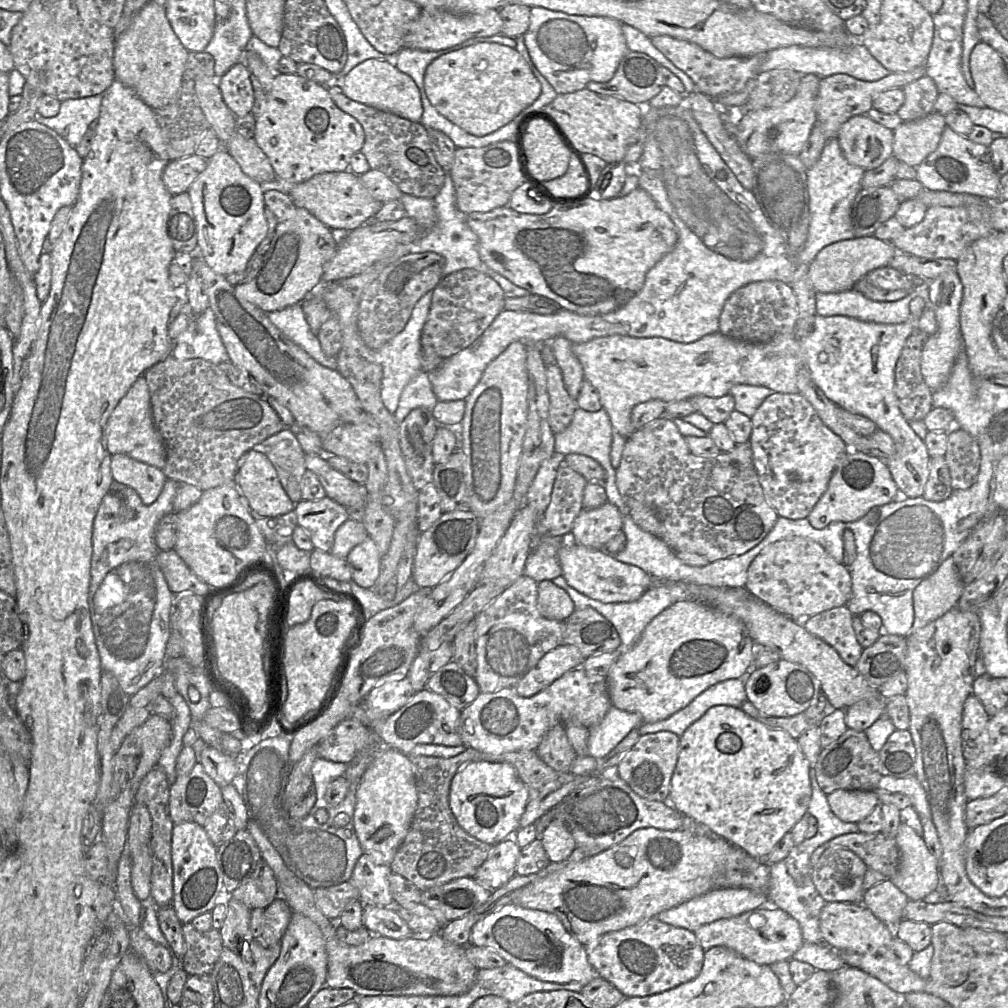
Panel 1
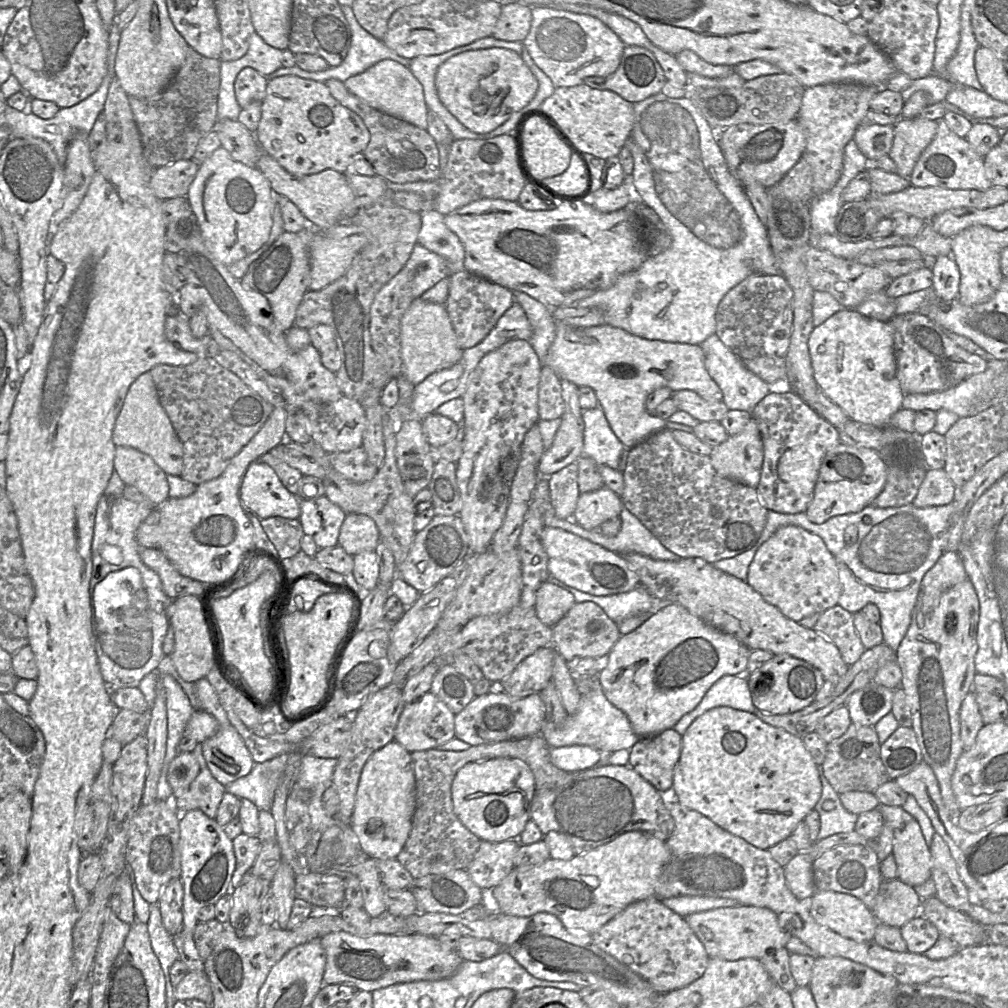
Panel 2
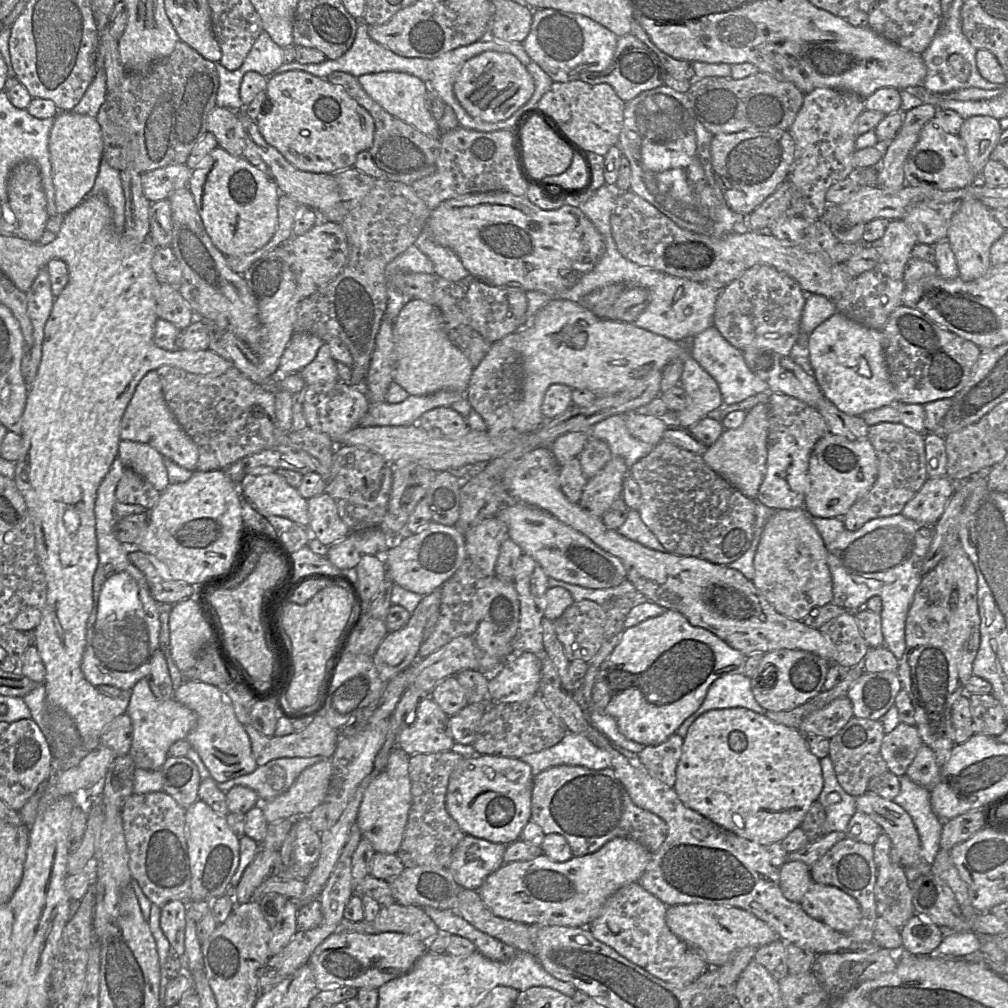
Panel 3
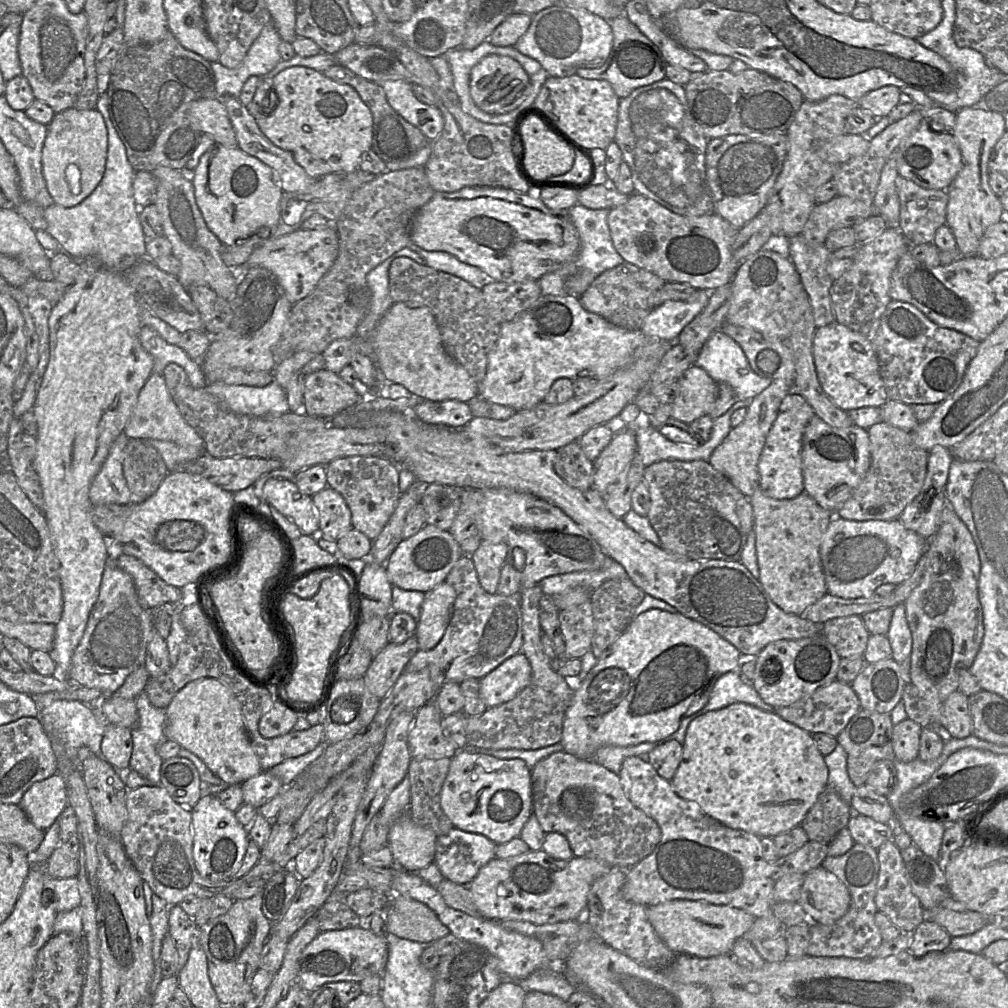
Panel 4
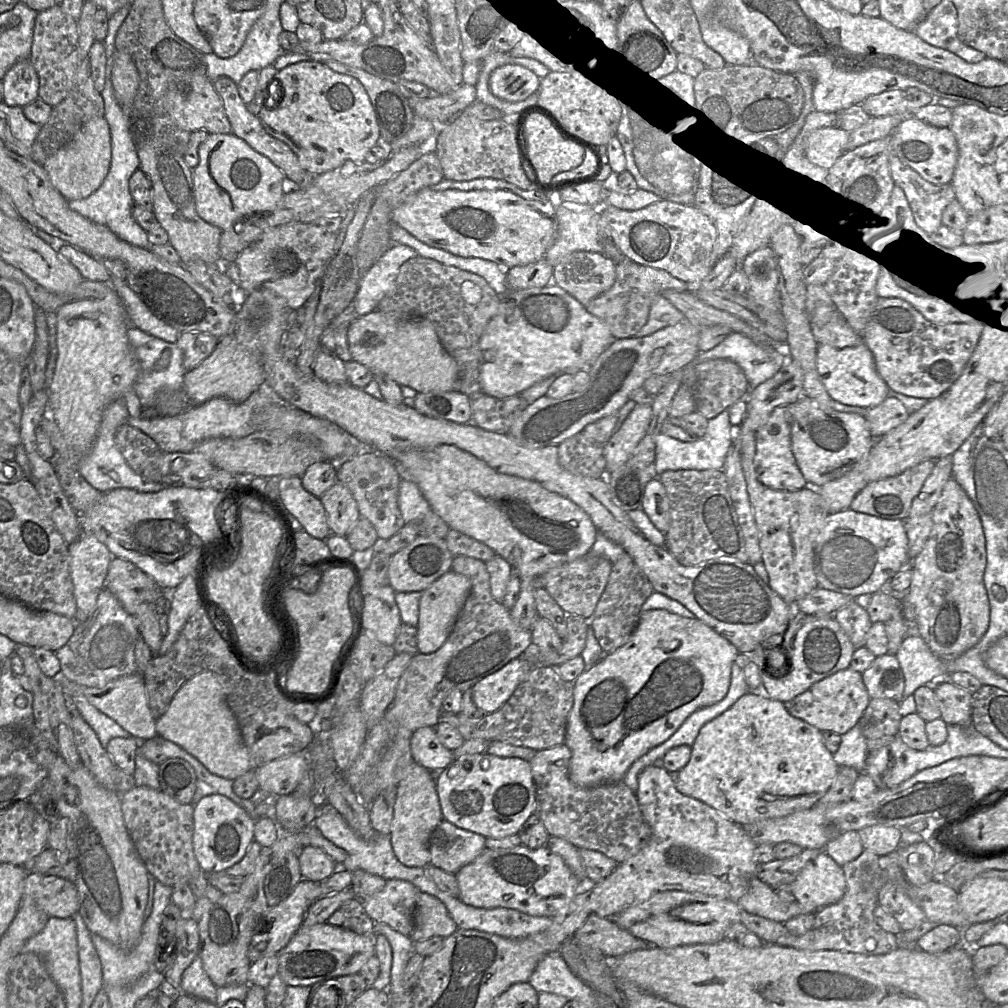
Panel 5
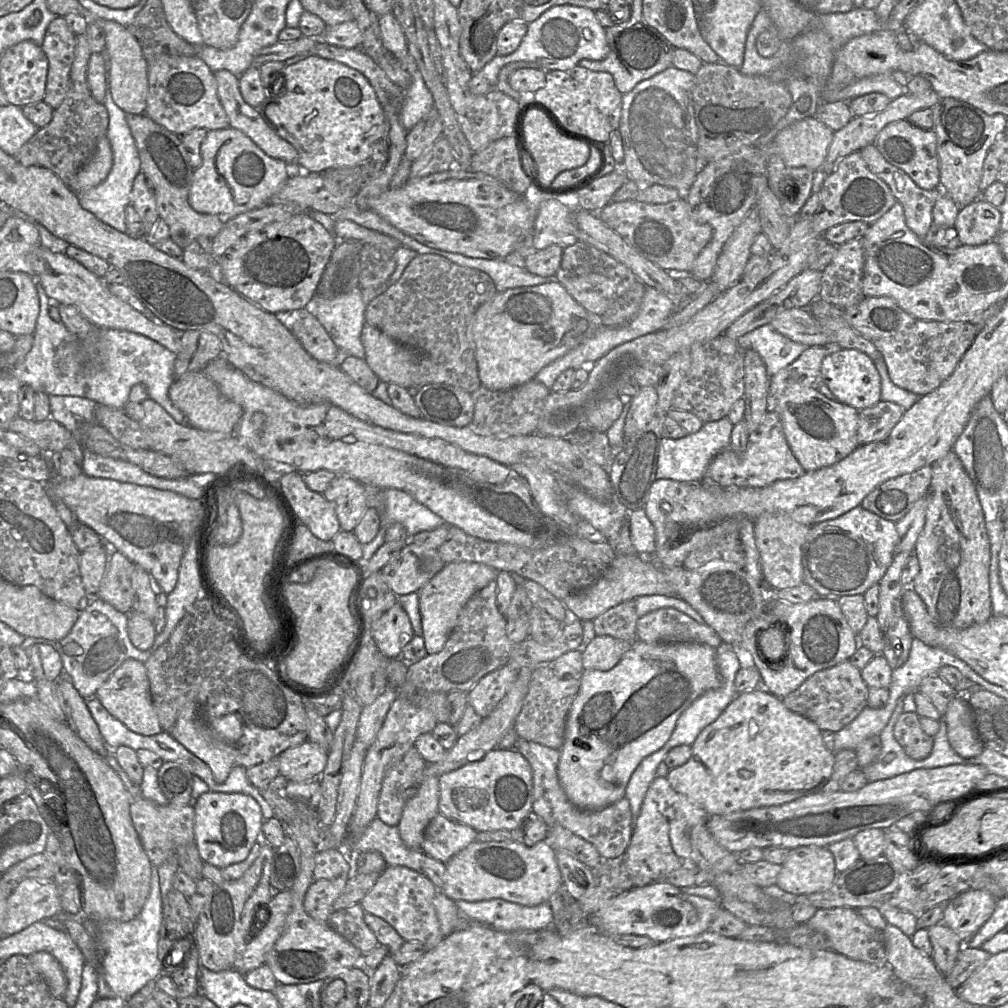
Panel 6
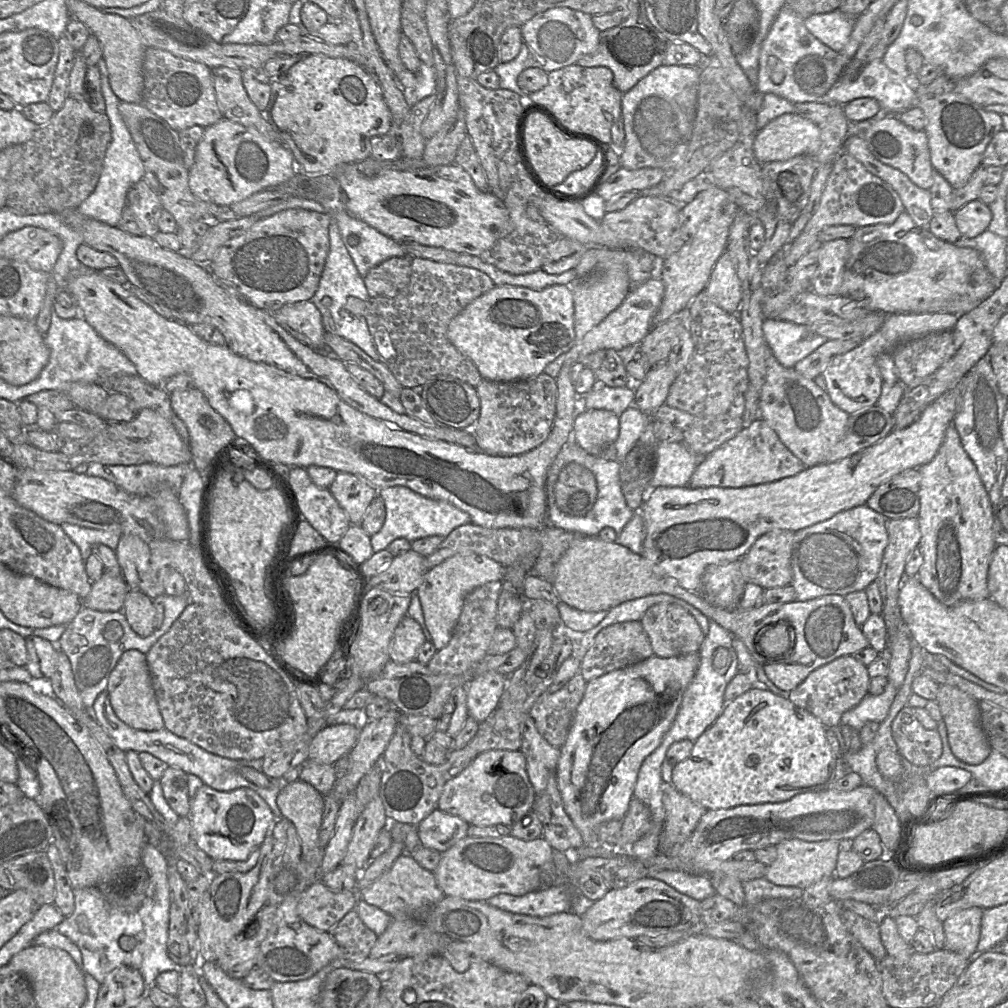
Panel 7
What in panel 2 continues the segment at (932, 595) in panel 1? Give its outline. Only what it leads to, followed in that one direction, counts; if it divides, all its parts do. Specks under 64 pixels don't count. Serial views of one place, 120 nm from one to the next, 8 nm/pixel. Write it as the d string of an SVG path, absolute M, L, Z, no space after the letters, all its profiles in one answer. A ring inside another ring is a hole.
M944 552L935 565L929 569L921 581L920 590L945 591L967 579L959 553Z

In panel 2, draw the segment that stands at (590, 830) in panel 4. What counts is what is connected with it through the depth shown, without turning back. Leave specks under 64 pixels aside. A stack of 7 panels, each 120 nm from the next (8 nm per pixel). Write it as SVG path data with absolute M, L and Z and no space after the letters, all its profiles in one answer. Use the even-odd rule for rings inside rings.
M603 763L589 770L575 772L573 778L559 788L535 791L530 806L530 819L543 835L557 831L570 841L575 855L587 853L630 831L650 833L667 840L674 830L674 820L660 792L628 765Z

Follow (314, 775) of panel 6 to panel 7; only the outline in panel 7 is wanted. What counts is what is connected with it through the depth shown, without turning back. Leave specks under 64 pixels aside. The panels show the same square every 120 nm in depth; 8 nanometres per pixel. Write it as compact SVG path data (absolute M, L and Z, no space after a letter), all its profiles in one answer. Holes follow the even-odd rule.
M329 724L312 739L307 762L333 765L350 753L359 730L351 724Z

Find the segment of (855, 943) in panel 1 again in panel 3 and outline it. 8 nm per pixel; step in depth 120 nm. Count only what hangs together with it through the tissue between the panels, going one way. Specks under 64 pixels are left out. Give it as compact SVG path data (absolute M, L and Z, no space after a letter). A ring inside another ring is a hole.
M813 881L800 905L811 918L842 934L849 934L861 919L860 905L853 897Z

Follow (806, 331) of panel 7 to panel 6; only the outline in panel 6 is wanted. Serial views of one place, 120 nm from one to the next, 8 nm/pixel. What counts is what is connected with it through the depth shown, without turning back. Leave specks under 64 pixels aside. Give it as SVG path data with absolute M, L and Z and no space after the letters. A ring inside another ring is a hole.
M770 324L740 336L738 345L756 351L763 360L769 377L794 362L807 347L778 333Z

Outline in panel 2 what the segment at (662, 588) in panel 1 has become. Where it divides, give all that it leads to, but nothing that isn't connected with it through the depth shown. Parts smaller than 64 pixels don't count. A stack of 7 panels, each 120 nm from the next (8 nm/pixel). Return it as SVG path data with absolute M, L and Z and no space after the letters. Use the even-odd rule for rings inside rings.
M553 578L553 580L549 582L572 593L576 603L593 602L597 604L603 609L606 615L617 624L635 615L655 613L662 605L658 599L653 597L648 590L642 586L637 586L626 593L594 596L568 586L556 578Z

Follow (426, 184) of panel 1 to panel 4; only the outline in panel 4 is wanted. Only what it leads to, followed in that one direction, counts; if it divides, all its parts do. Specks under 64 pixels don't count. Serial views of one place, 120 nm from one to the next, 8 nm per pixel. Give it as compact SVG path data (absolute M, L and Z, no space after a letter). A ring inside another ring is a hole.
M334 65L322 73L335 82L353 87L370 109L373 116L372 150L383 160L388 171L426 165L431 153L431 141L390 106L380 84L357 75L343 65Z

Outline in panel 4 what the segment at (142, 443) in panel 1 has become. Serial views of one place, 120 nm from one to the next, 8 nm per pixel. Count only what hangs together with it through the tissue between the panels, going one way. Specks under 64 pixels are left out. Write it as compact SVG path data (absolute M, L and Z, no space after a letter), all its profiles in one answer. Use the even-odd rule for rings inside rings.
M152 373L147 379L139 393L137 403L132 410L124 433L130 439L170 441L179 446L203 448L204 452L203 439L180 414L161 374Z

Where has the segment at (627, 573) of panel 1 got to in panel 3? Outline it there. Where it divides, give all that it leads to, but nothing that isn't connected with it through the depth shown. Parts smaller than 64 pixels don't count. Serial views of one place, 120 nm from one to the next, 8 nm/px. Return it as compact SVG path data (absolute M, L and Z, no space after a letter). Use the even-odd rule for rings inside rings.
M513 503L496 516L506 524L508 537L520 547L522 553L538 562L551 579L589 589L616 587L627 579L626 569L620 559L540 508Z

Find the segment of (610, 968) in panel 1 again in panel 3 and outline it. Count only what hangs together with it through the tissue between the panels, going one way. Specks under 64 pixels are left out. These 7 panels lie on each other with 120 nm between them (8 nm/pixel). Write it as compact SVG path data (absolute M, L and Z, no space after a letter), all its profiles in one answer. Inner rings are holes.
M638 882L630 883L606 900L598 916L587 929L595 939L613 948L653 976L676 987L684 987L705 973L709 966L697 951L669 929L666 923L667 908L667 905Z

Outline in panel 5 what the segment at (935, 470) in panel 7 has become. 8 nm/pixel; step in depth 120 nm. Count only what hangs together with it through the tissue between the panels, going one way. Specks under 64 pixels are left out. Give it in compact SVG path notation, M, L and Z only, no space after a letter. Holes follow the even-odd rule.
M952 477L943 487L940 498L933 509L932 520L933 527L923 549L919 552L915 559L911 561L912 580L906 598L913 604L915 608L916 620L914 625L917 629L918 635L925 641L933 654L944 660L951 661L975 646L982 639L989 626L990 605L988 593L984 584L984 572L987 563L986 542L980 517L972 501L962 487L958 484L958 482Z

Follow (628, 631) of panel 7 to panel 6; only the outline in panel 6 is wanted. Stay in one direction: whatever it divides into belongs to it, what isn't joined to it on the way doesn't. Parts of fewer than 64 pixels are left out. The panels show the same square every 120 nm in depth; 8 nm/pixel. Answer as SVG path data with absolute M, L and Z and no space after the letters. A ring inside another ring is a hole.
M596 635L583 652L584 670L608 671L612 669L633 643L634 641Z

